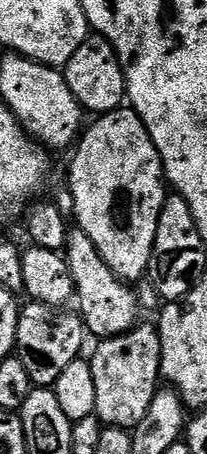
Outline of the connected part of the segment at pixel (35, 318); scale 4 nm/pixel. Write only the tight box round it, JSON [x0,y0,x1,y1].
[16,301,84,387]

